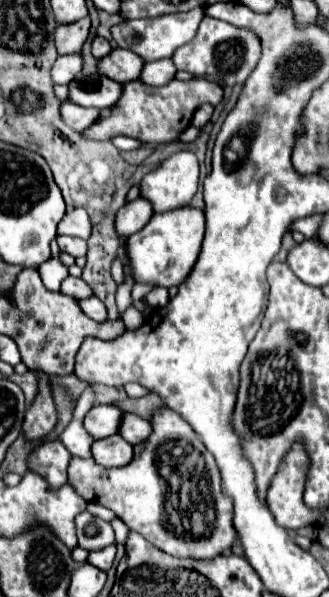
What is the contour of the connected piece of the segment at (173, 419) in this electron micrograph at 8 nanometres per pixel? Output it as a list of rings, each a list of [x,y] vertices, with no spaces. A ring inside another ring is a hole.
[[[156,408],[150,416],[152,424],[152,436],[148,442],[134,446],[134,456],[130,464],[124,468],[102,468],[94,460],[80,460],[72,458],[68,466],[68,484],[76,488],[78,496],[84,496],[86,502],[102,504],[104,508],[110,508],[116,512],[116,516],[130,528],[142,534],[152,546],[160,548],[166,554],[172,554],[176,558],[214,558],[222,554],[226,548],[232,546],[236,540],[236,530],[232,526],[232,502],[226,498],[220,490],[220,474],[216,468],[216,462],[212,454],[204,448],[204,444],[198,440],[198,446],[190,442],[190,438],[198,438],[198,434],[190,428],[182,416],[170,408]],[[180,466],[186,474],[186,484],[174,484],[174,476],[178,480]]]

